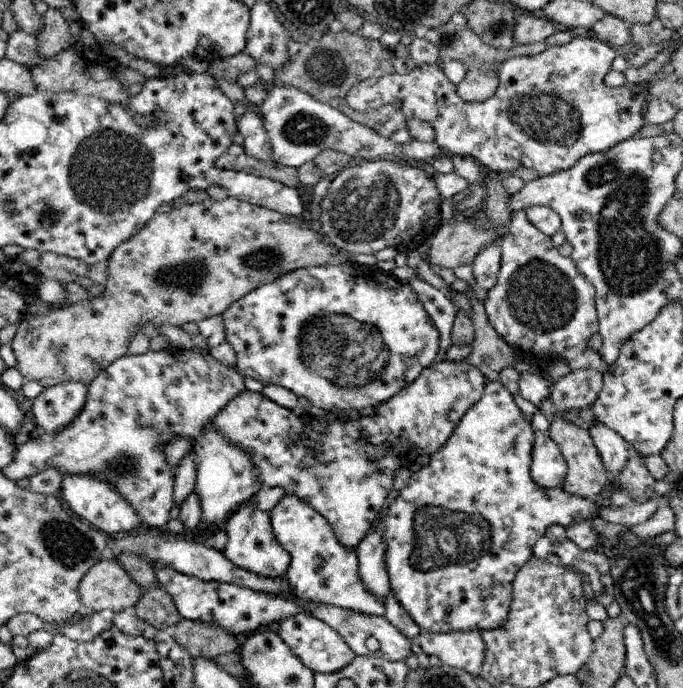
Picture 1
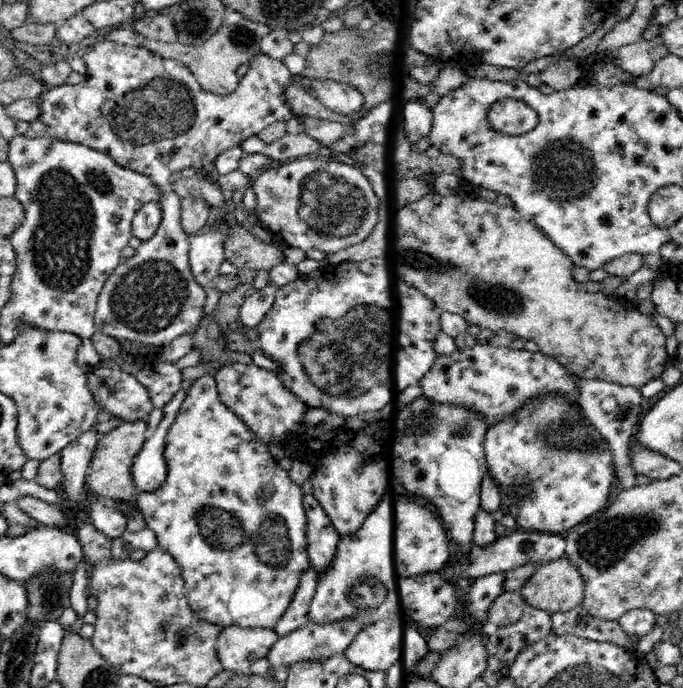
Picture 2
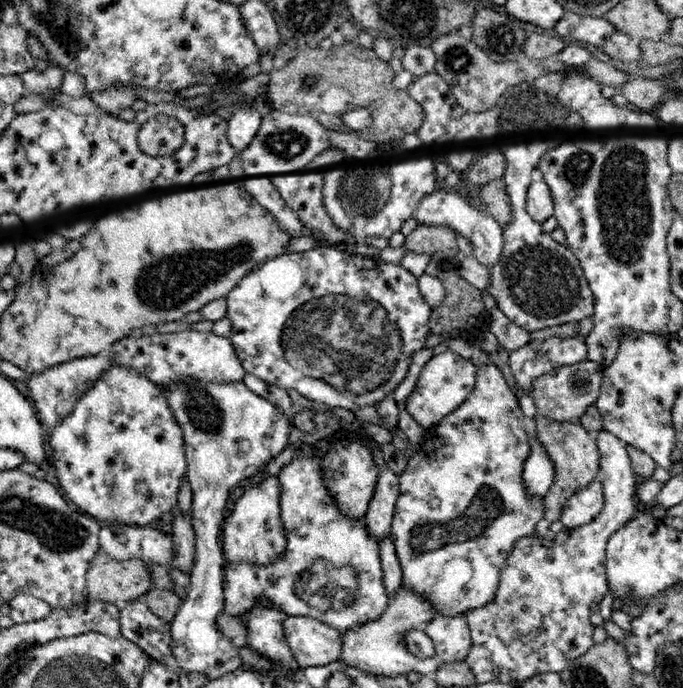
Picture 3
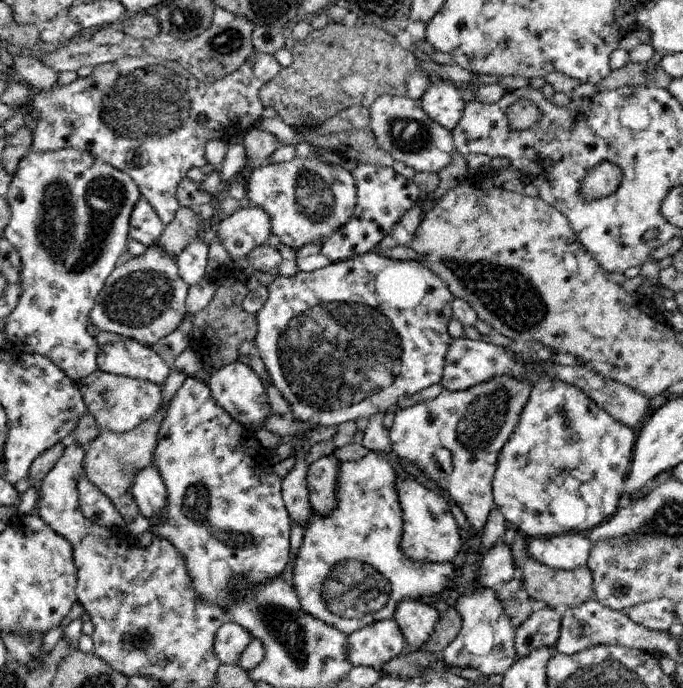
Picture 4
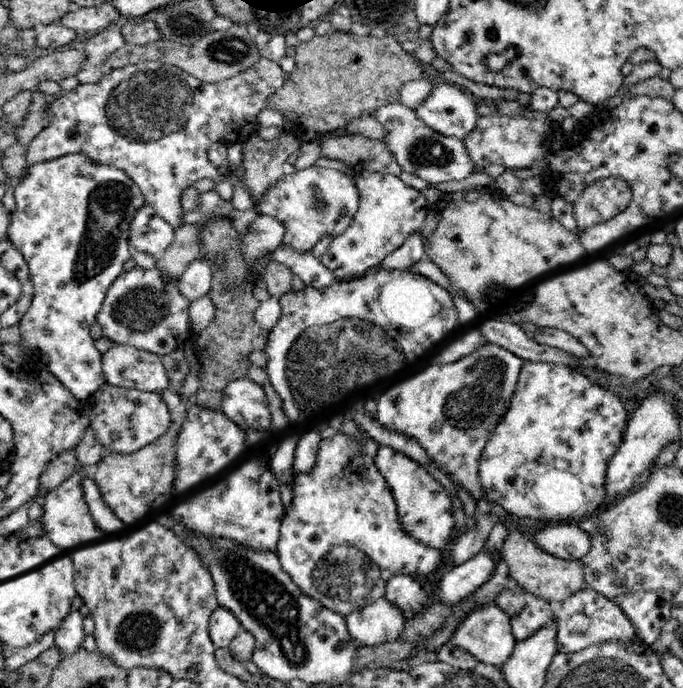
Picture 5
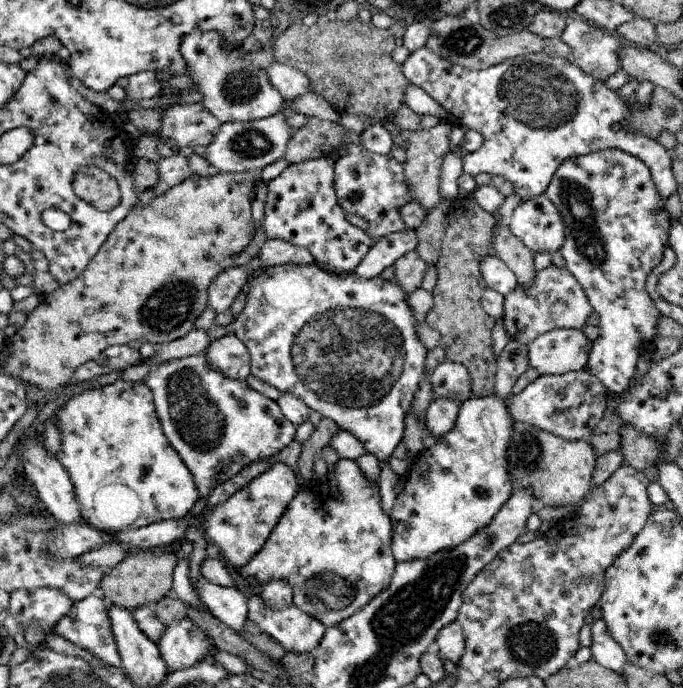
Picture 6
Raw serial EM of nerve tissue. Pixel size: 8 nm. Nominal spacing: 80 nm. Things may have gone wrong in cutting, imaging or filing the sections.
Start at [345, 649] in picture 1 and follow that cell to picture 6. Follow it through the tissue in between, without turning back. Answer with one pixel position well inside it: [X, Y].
[297, 631]

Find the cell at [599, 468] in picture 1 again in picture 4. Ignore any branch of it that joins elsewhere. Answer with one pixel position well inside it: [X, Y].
[113, 460]

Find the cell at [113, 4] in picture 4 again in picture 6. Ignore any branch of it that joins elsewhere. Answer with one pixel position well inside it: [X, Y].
[612, 15]

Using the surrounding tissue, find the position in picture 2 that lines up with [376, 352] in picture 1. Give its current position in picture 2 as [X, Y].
[321, 352]

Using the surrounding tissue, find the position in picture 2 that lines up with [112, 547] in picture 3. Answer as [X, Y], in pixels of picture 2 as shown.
[555, 555]

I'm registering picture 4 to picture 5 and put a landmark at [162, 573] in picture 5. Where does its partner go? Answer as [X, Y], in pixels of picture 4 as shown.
[170, 588]

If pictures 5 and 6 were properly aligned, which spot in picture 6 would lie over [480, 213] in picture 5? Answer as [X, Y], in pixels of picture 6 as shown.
[208, 201]

